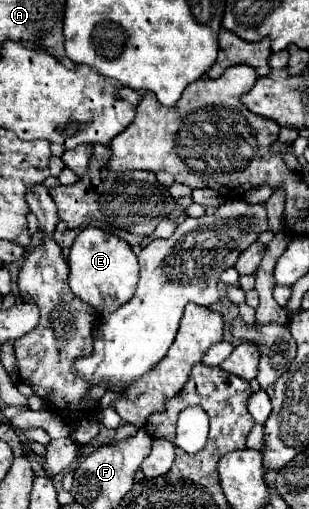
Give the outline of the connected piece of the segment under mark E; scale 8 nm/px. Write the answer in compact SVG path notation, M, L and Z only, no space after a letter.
M88 226L76 236L70 248L68 266L70 266L68 282L70 282L72 292L82 302L98 310L100 314L110 314L118 310L122 304L126 304L132 298L136 290L136 282L138 282L136 254L132 252L128 242L120 240L118 236L106 234L100 228Z

